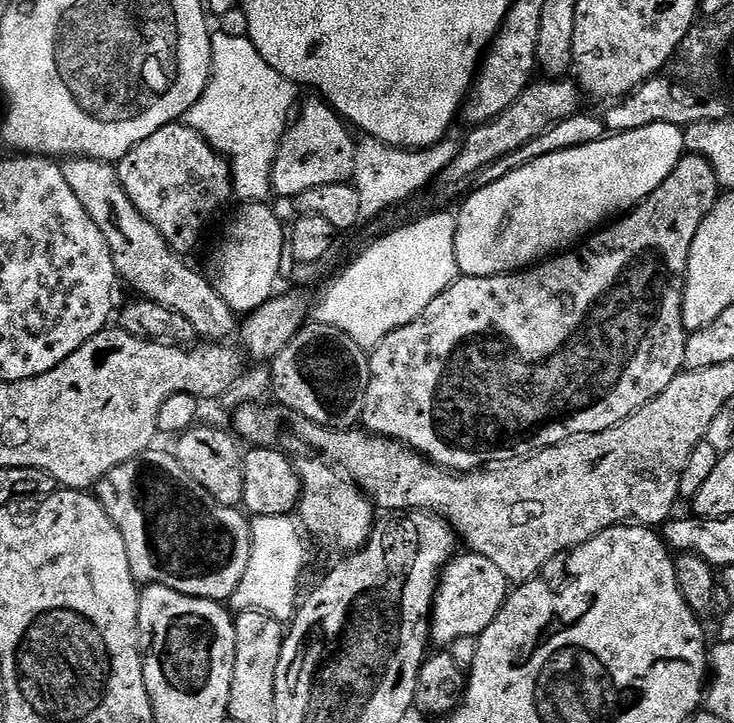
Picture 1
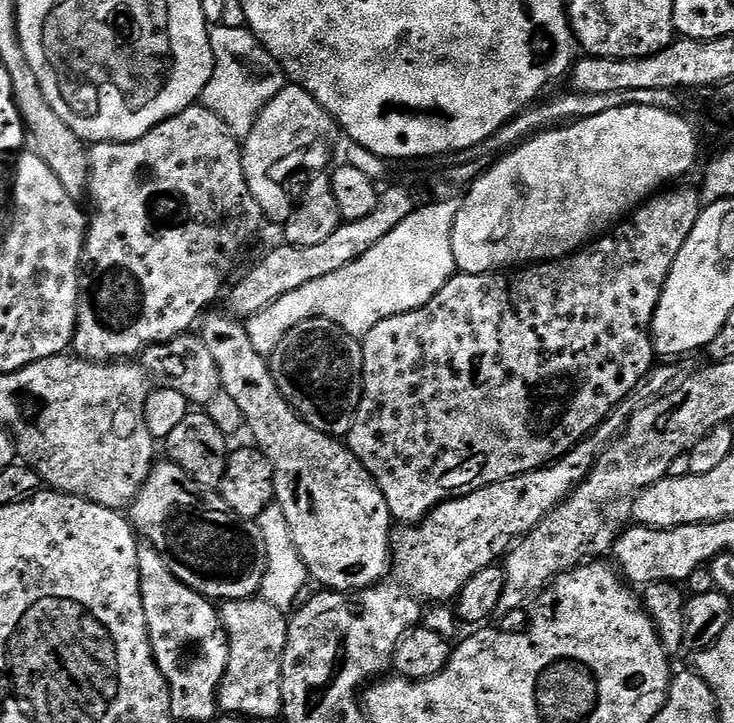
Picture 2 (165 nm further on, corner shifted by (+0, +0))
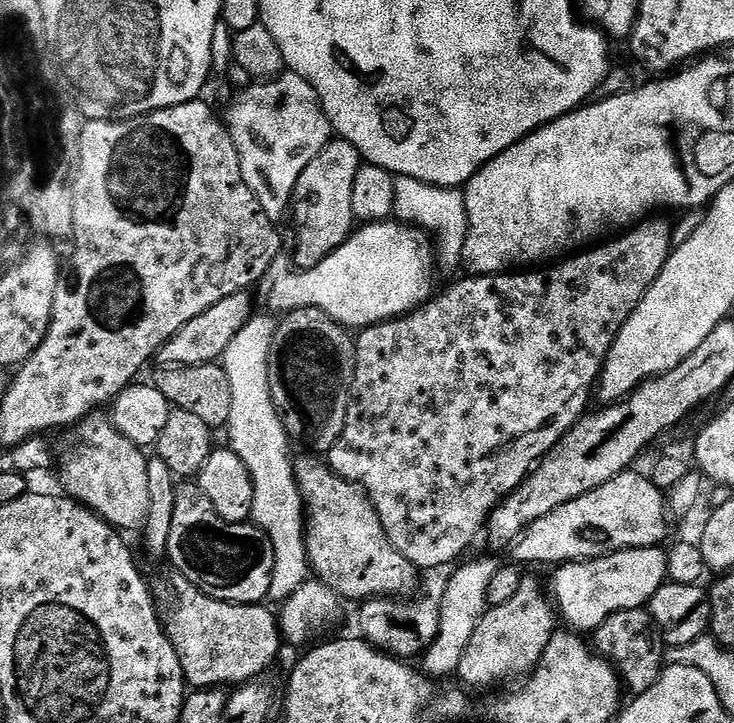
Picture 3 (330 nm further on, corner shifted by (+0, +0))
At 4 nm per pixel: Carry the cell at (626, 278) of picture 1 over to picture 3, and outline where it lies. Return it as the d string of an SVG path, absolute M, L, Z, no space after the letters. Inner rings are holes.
M648 218L643 222L637 223L635 226L629 227L623 234L617 235L615 238L609 239L607 242L597 243L595 246L589 247L587 250L581 251L579 254L573 254L559 262L553 263L551 266L545 267L543 270L513 270L507 274L497 274L494 276L473 276L469 275L468 280L460 280L457 284L452 284L444 293L433 295L432 299L426 304L420 305L406 316L397 316L395 320L385 320L383 324L371 324L368 328L363 329L355 337L356 341L356 365L352 371L352 383L348 385L348 405L346 406L346 426L342 430L342 434L334 442L334 446L326 454L326 463L337 476L343 480L348 480L355 484L365 496L368 497L370 503L382 524L382 530L386 534L386 538L394 546L394 550L398 550L398 554L402 554L402 558L406 558L412 563L416 569L424 570L424 568L444 568L447 564L455 565L461 559L460 555L471 546L476 540L476 535L485 531L488 523L488 517L496 508L504 497L515 492L519 488L520 483L526 479L533 467L540 463L553 448L556 443L571 430L571 428L579 422L581 416L585 415L584 399L588 396L588 391L593 391L594 381L599 377L600 370L604 366L604 357L607 356L609 350L612 349L616 336L622 330L622 326L626 322L626 318L630 318L630 314L634 314L634 310L638 306L638 302L642 302L642 298L646 294L646 290L650 290L650 286L658 278L658 274L662 274L662 266L666 266L669 256L672 255L673 242L672 230L673 225L667 224L664 220L652 220L656 218Z

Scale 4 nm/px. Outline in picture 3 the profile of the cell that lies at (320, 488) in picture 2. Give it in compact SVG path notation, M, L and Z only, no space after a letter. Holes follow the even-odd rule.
M304 454L294 464L296 484L300 487L300 496L304 499L304 541L308 547L308 562L315 579L324 583L345 601L363 602L373 598L400 598L416 584L418 569L386 538L378 514L368 497L348 480L337 476L323 459L312 454Z

